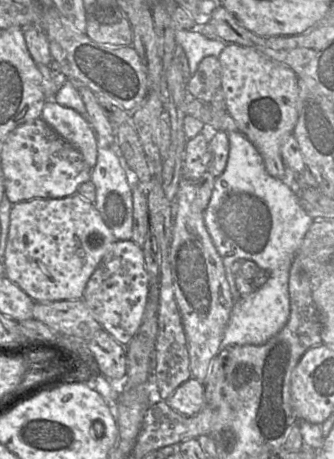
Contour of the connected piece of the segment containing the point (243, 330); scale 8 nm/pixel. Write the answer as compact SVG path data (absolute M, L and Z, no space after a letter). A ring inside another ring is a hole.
M232 131L232 132L226 132L226 133L228 134L228 139L229 139L229 155L228 155L227 165L223 173L216 178L210 202L208 204L208 207L204 211L205 226L207 228L207 231L213 241L213 244L218 254L222 258L225 271L226 271L226 279L228 281L232 297L235 301L230 314L229 321L224 330L223 338L221 341L221 348L232 347L235 345L263 345L268 340L270 340L273 336L275 336L278 332L280 332L283 329L283 327L286 325L289 319L289 315L290 315L290 297L289 297L289 290L288 290L289 270L290 270L292 261L294 257L296 256L298 249L300 248L300 245L303 241L305 234L309 230L314 220L311 216L307 214L307 212L301 205L299 194L298 194L298 188L295 185L294 179L290 178L289 180L280 180L270 176L265 169L264 161L261 154L258 152L258 150L253 145L253 143L245 135L243 135L240 131ZM237 260L251 260L255 262L260 269L265 270L269 273L269 279L267 280L267 282L260 289L252 292L251 294L247 296L240 295L236 287L235 275L231 271L232 264Z

